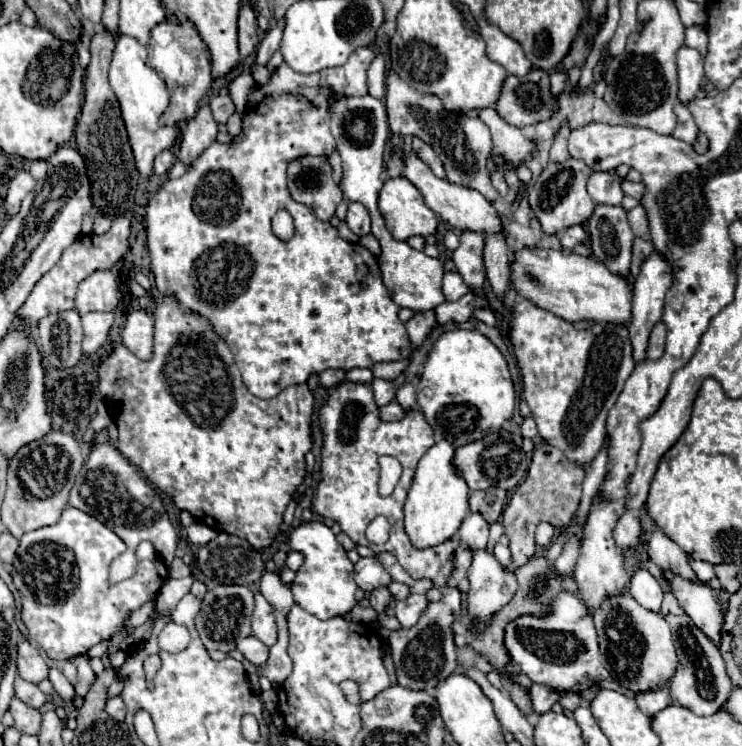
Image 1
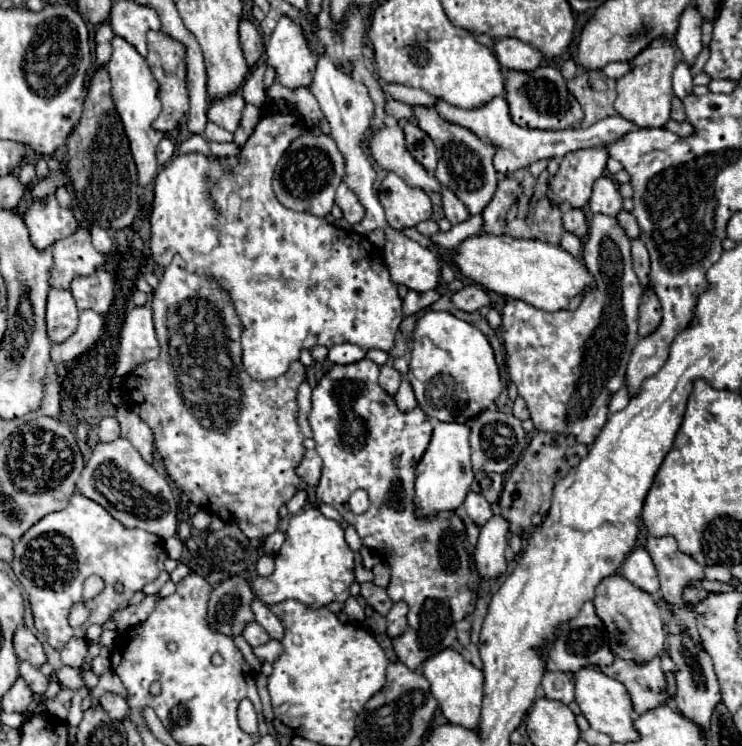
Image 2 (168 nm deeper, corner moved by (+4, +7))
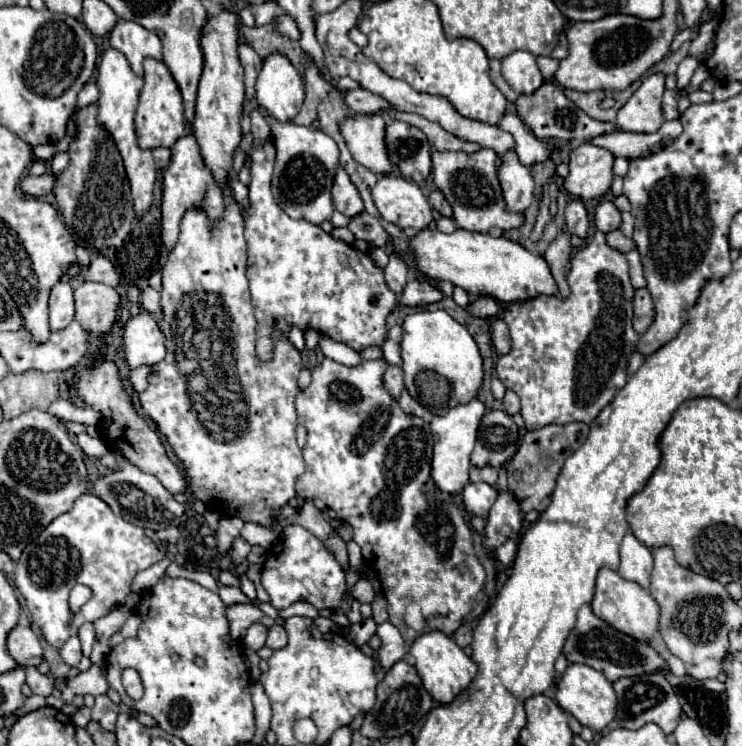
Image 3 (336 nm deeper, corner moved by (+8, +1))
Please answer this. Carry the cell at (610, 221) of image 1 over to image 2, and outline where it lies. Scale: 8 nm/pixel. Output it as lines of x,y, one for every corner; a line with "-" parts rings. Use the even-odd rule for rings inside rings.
596,214
590,222
588,240
584,244
582,262
594,276
594,286
582,296
580,306
572,310
544,312
524,300
510,300
502,312
502,340
506,348
506,366
510,380
518,386
518,394
526,400
530,418
538,430
566,432
576,440
590,444
600,434
600,428
608,420
608,404
614,392
620,390
626,374
626,364
632,348
638,342
638,304
642,286
632,270
630,240
618,226
616,218

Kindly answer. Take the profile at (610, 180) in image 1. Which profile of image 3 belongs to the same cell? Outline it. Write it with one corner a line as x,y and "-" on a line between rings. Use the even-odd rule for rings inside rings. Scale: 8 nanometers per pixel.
602,200
596,208
594,208
594,224
598,230
602,232
612,232
618,228
620,224
620,210
610,202
610,200

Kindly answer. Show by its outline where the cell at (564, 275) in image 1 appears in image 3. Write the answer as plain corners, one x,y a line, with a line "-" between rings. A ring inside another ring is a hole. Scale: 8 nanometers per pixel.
422,230
410,244
414,248
420,272
434,280
448,280
454,286
464,288
468,294
492,296
500,302
522,302
540,294
558,294
548,262
504,236
468,230
456,230
452,234

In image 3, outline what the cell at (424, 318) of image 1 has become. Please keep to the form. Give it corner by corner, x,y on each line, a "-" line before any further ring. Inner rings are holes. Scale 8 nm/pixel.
410,280
406,286
404,286
404,292
400,296
400,304
402,306
426,306
426,304
432,304
432,302
438,302
442,300
442,292
430,284
430,282
420,282
420,280

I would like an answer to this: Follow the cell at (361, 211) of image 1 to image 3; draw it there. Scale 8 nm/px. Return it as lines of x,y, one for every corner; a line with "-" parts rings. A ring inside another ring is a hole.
338,168
336,178
334,178
332,202
334,202
334,208
338,212
342,212
346,218
354,218
364,212
364,202
358,194
356,186
352,184
352,180
348,178
348,174
342,168

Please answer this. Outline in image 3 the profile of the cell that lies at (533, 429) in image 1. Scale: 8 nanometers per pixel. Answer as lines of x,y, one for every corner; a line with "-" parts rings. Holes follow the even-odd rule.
512,390
506,392
506,396
504,396
502,402
504,402
504,410
506,410
510,416
514,416
514,414
520,412
520,398
518,398

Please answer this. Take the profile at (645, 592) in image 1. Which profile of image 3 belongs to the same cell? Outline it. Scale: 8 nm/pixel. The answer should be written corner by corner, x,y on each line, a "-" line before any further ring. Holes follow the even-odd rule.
626,534
620,546
620,568
618,574
624,580
638,582
640,586
650,586
652,576
652,554
634,534

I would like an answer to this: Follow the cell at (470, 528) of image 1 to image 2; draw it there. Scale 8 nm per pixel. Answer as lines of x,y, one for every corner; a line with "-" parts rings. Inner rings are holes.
468,492
466,500
464,500
464,508
466,508
466,514
478,524
478,526
484,526
490,518
492,518
492,508
490,508
490,502
478,494
478,492

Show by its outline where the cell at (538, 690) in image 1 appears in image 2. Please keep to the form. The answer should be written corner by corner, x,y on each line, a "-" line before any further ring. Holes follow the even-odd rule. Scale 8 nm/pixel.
660,656
648,662
616,660
606,668
606,674
626,686
636,714
644,714
670,700
666,674
660,668

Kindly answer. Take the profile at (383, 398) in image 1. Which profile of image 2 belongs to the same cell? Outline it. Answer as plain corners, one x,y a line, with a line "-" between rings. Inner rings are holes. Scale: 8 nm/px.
388,360
388,362
380,368
380,386
382,386
386,392
396,394
400,382
402,382
402,374
392,366
392,360

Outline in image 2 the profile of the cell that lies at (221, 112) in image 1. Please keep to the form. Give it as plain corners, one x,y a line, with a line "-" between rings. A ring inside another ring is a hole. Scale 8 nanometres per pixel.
232,94
224,100
216,100
208,108
208,118
218,124
220,128
228,132
236,132
242,120
242,110
244,110
244,98
240,94

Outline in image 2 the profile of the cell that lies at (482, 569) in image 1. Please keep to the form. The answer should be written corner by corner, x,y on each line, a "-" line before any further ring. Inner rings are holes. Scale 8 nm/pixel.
492,516
480,532
474,560
476,570
482,578
494,578
500,576
506,570
506,546
508,546
510,530
508,520
502,516

